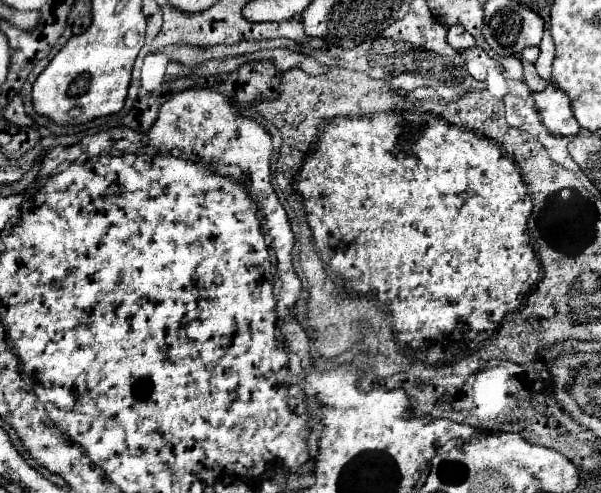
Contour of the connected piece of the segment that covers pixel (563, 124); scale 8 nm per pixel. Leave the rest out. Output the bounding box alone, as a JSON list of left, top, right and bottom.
[532,84,580,136]

